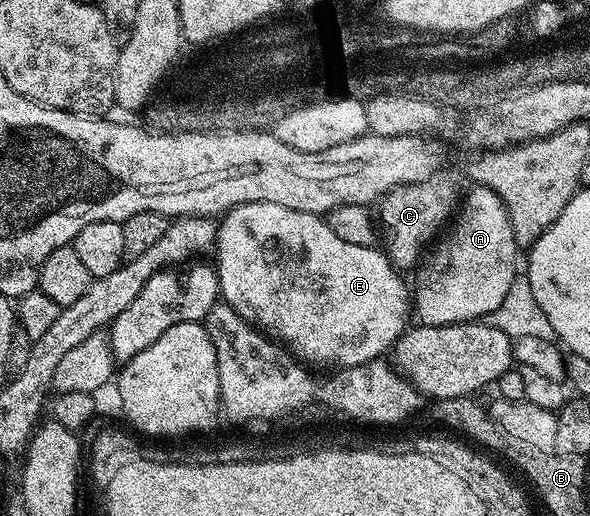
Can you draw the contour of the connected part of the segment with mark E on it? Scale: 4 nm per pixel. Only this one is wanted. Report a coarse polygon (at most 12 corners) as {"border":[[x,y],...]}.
{"border":[[241,203],[218,290],[306,365],[358,367],[409,286],[319,215]]}

